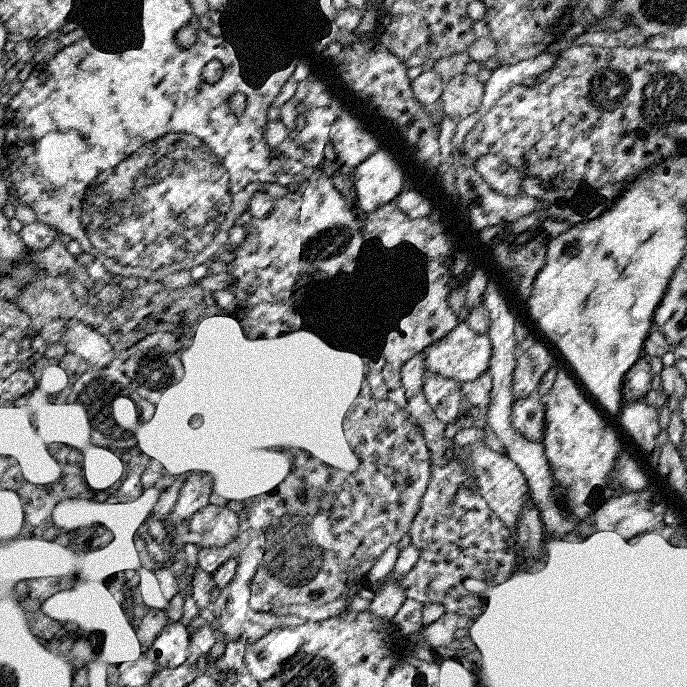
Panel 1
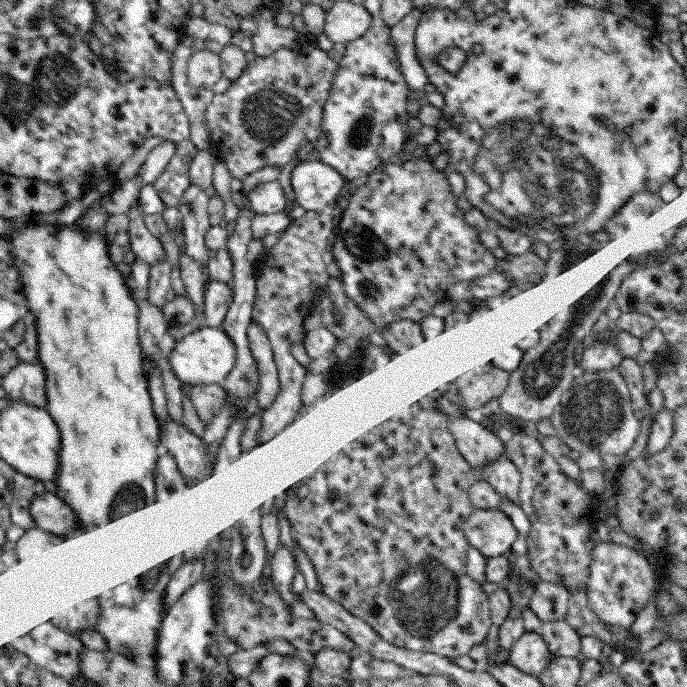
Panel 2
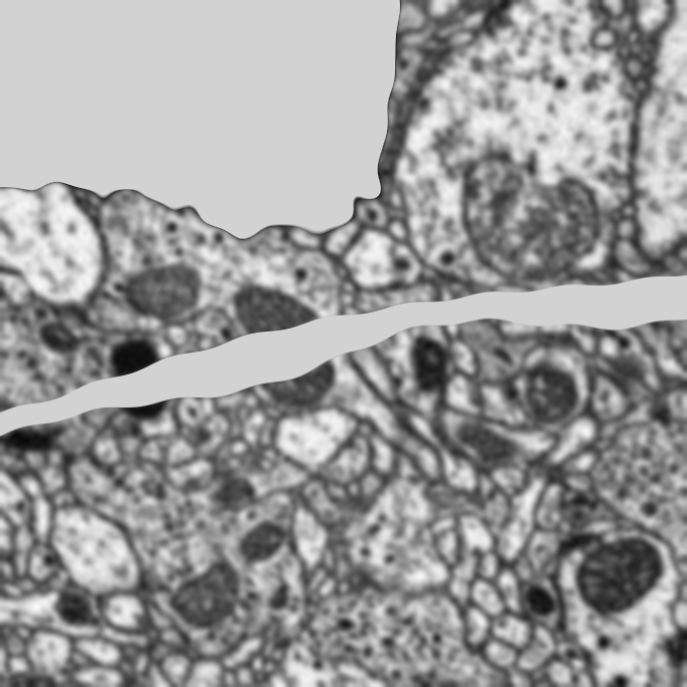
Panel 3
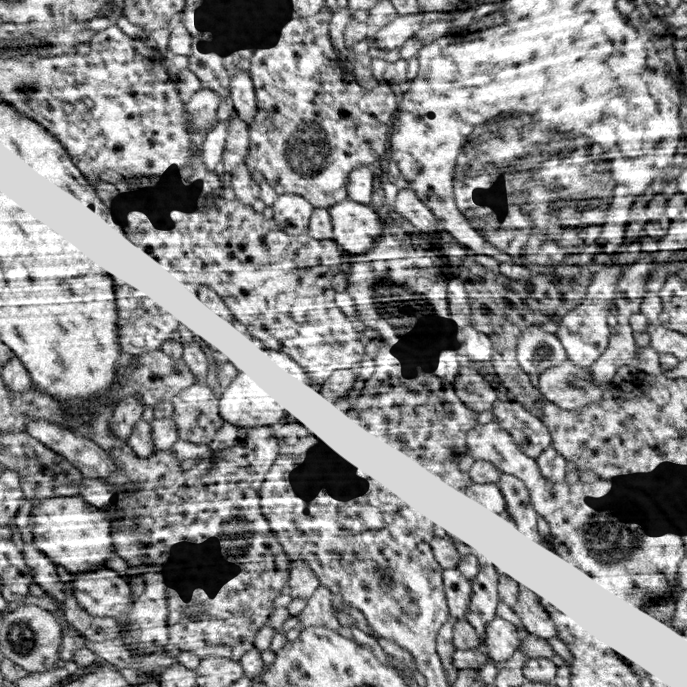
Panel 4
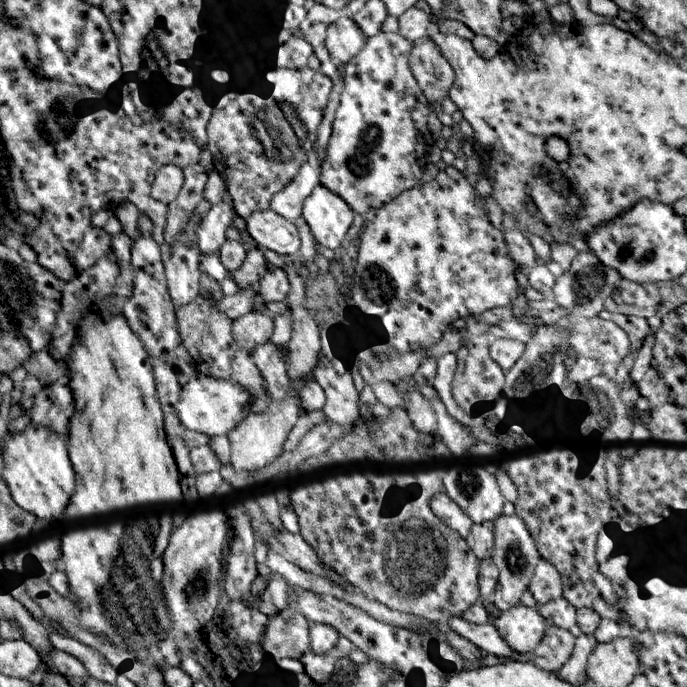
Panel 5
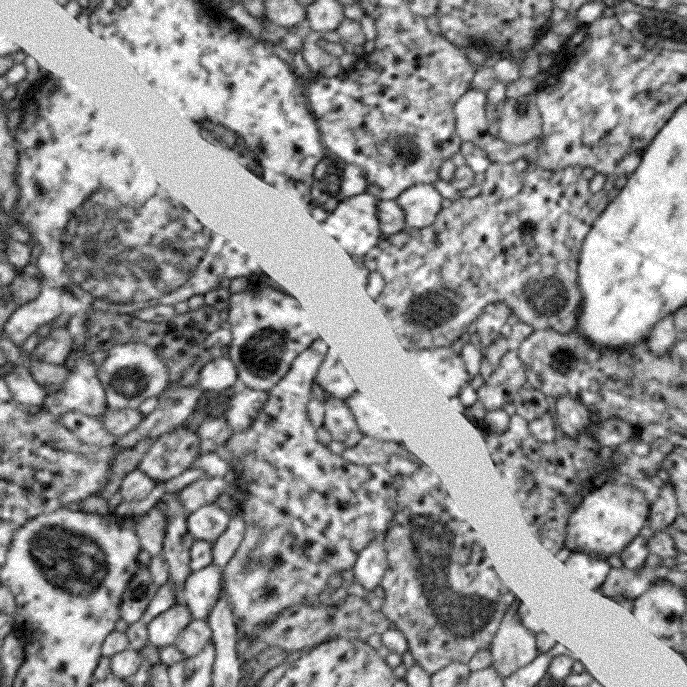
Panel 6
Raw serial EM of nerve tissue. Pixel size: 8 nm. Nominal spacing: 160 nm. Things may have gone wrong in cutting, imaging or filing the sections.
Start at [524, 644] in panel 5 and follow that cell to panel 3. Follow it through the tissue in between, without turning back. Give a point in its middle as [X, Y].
[510, 628]

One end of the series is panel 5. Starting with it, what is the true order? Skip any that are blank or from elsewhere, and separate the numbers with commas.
5, 2, 1, 4, 6, 3

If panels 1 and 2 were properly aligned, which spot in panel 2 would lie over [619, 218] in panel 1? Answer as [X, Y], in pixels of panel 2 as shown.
[47, 209]

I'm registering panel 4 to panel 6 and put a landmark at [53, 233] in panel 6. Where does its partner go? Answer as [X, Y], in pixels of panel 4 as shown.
[617, 190]

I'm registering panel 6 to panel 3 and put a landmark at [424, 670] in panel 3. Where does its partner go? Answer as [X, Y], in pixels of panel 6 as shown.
[260, 660]

